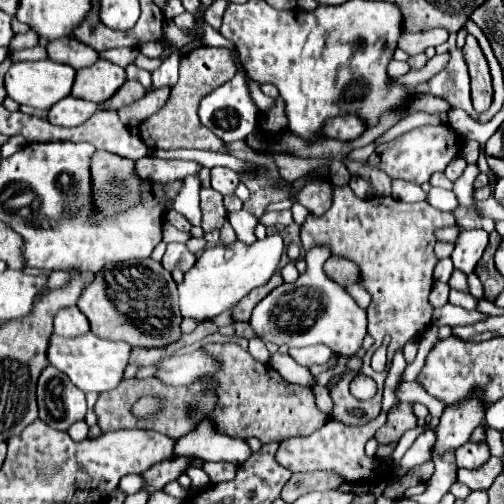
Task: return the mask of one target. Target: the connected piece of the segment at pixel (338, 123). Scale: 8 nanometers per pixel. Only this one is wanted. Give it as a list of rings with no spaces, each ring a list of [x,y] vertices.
[[[345,116],[345,118],[335,118],[329,120],[323,128],[327,138],[337,138],[337,140],[353,140],[357,136],[361,136],[361,132],[365,130],[363,120],[355,118],[355,116]]]

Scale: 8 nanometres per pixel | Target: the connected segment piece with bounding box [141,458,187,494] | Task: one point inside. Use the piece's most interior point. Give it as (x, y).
(155, 478)

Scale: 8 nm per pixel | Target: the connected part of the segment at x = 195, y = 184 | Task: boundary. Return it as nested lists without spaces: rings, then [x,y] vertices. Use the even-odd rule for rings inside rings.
[[[187,176],[183,180],[181,194],[173,202],[173,210],[183,214],[193,226],[201,224],[201,206],[199,206],[199,178],[197,176]]]

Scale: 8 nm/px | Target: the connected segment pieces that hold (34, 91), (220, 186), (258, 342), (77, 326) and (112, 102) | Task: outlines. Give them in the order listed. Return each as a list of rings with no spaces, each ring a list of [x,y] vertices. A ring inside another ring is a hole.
[[[39,60],[39,62],[17,62],[5,74],[5,90],[7,96],[19,104],[27,104],[33,108],[49,110],[55,102],[71,94],[75,82],[75,70],[67,64],[59,64],[55,60]]]
[[[213,168],[211,170],[211,186],[215,190],[221,190],[223,196],[231,196],[235,194],[235,188],[239,186],[239,174],[231,172],[227,168]]]
[[[251,338],[249,340],[249,354],[255,358],[255,360],[261,360],[263,364],[267,364],[269,362],[269,350],[267,350],[267,346],[265,346],[265,342],[261,340],[261,338]]]
[[[69,306],[63,308],[57,316],[55,316],[55,330],[57,336],[65,336],[65,338],[75,338],[75,336],[83,336],[89,332],[89,322],[85,318],[85,314],[81,314],[81,310],[77,306]]]
[[[127,80],[125,86],[119,88],[115,96],[111,96],[109,100],[105,100],[101,104],[101,110],[121,110],[123,106],[129,106],[129,104],[141,100],[145,94],[147,94],[147,90],[139,82]]]

